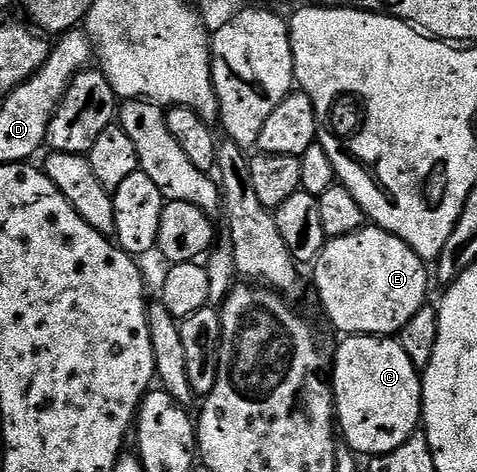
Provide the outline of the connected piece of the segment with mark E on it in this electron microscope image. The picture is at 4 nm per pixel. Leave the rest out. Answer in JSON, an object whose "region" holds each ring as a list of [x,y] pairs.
{"region":[[[367,226],[335,240],[327,239],[312,265],[318,300],[327,318],[342,334],[387,338],[401,332],[416,310],[427,307],[426,291],[430,288],[430,280],[432,284],[432,276],[426,273],[426,268],[427,261],[421,260],[403,240],[377,226]]]}

